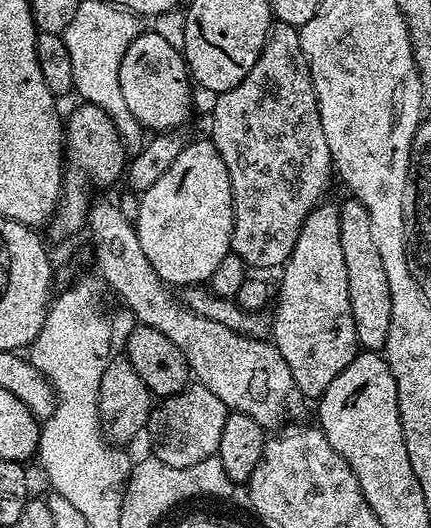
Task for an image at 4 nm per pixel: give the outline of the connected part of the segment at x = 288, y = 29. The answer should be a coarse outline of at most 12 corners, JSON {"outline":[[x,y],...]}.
{"outline":[[299,30],[219,92],[231,254],[283,268],[334,179]]}

